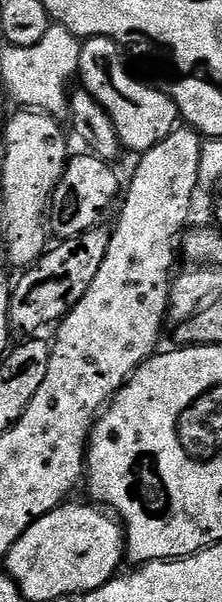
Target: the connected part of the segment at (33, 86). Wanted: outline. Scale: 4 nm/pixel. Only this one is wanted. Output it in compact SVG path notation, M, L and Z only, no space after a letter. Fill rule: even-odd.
M52 25L44 33L44 41L36 45L17 48L18 55L18 99L23 108L40 111L43 115L62 117L68 111L68 90L66 86L78 74L78 58L82 43L79 36L72 34L67 27Z

